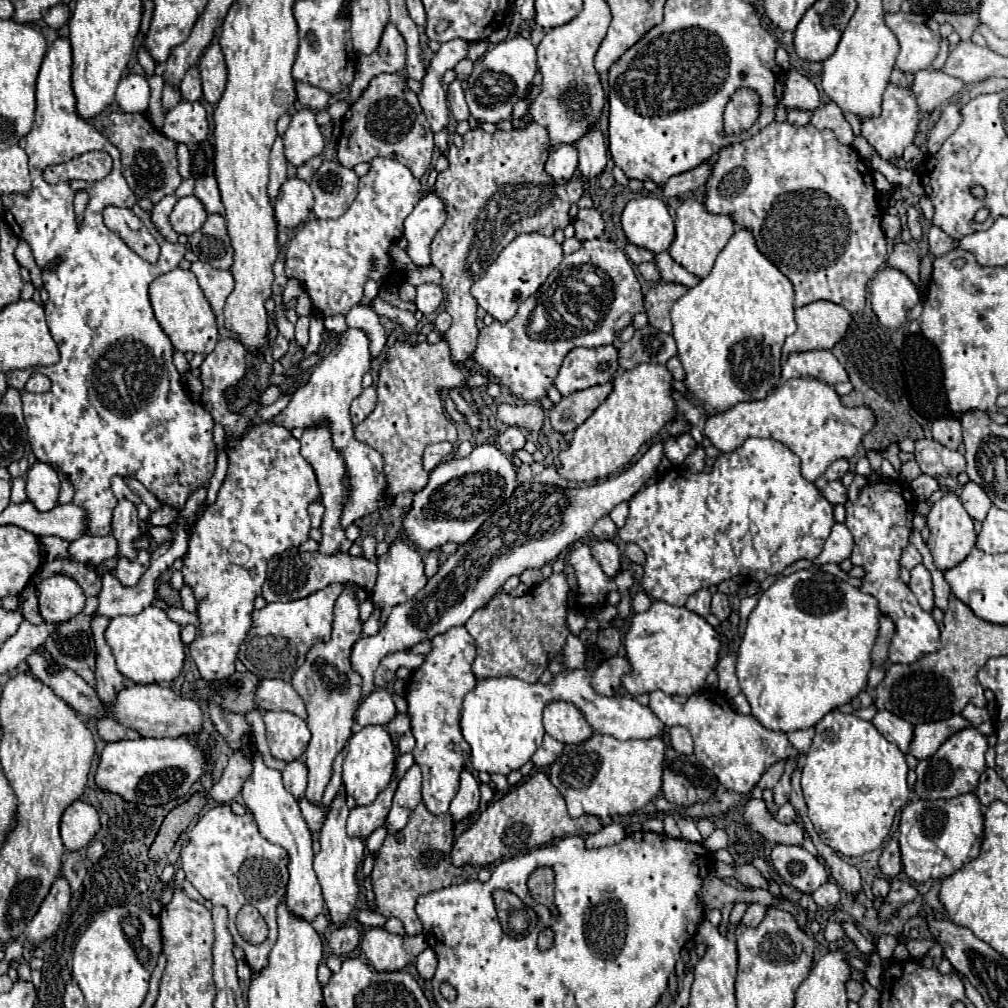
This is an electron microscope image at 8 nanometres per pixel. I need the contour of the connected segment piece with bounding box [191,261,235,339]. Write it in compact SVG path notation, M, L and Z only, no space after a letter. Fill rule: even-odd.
M195 261L191 263L191 271L197 275L199 287L203 289L215 317L217 317L217 327L219 327L219 337L227 339L233 337L235 333L225 329L225 315L223 315L223 305L227 295L233 291L233 275L231 271L221 271L221 269L213 269L211 265L203 263L203 261Z

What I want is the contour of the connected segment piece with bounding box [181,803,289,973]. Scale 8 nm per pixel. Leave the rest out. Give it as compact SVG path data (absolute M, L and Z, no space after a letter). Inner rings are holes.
M227 803L215 805L195 823L195 827L189 831L189 845L185 845L181 851L181 867L185 877L213 905L225 905L233 941L245 951L245 959L255 973L267 967L269 951L277 941L277 905L287 893L287 863L287 851L261 837L253 813L247 811L239 817ZM245 903L257 907L269 925L269 937L259 945L243 941L237 933L235 915Z

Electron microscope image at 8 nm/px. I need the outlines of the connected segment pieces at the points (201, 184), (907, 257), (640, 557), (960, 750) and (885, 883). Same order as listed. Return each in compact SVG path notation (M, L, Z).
M205 175L195 181L195 197L203 203L203 207L209 215L211 213L219 213L219 215L225 213L225 207L219 197L219 187L217 187L217 181L213 175Z
M897 243L893 253L889 255L887 263L889 263L889 267L905 273L915 285L919 285L919 255L913 251L911 245Z
M627 543L625 545L625 555L629 557L629 561L633 561L633 563L645 563L645 553L639 549L639 545L635 545L635 543Z
M969 727L951 735L935 755L919 761L915 769L917 771L915 793L921 799L951 799L951 797L975 791L979 783L979 775L987 769L985 751L987 751L987 739L975 727Z
M877 877L877 879L873 881L873 895L875 895L875 897L887 897L889 887L891 887L891 881L889 881L889 879Z

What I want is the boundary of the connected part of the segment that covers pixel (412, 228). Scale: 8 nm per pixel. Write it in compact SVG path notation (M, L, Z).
M431 193L423 195L421 201L415 205L411 215L405 219L405 239L407 239L407 255L415 265L431 265L429 259L429 245L435 237L435 233L441 229L441 225L447 219L447 211L443 201Z

